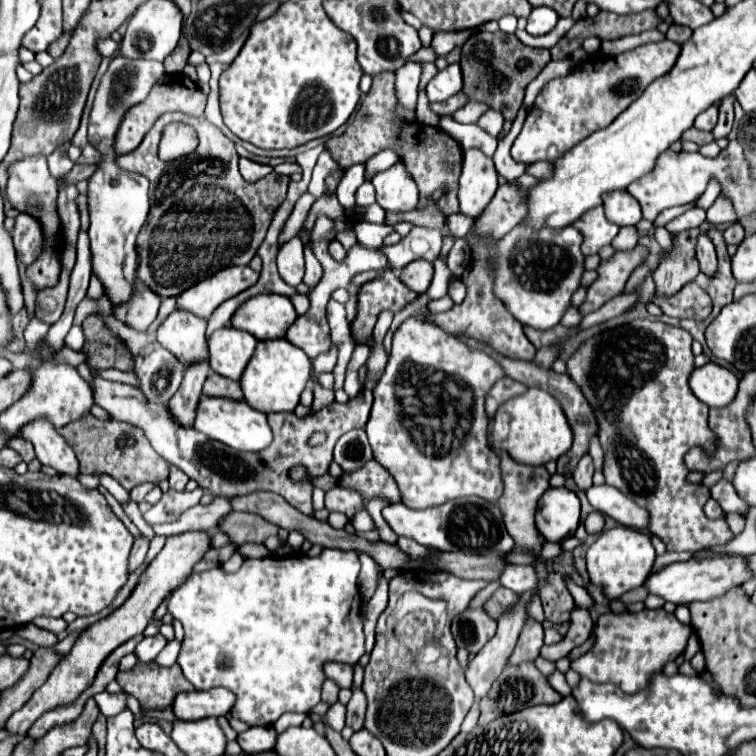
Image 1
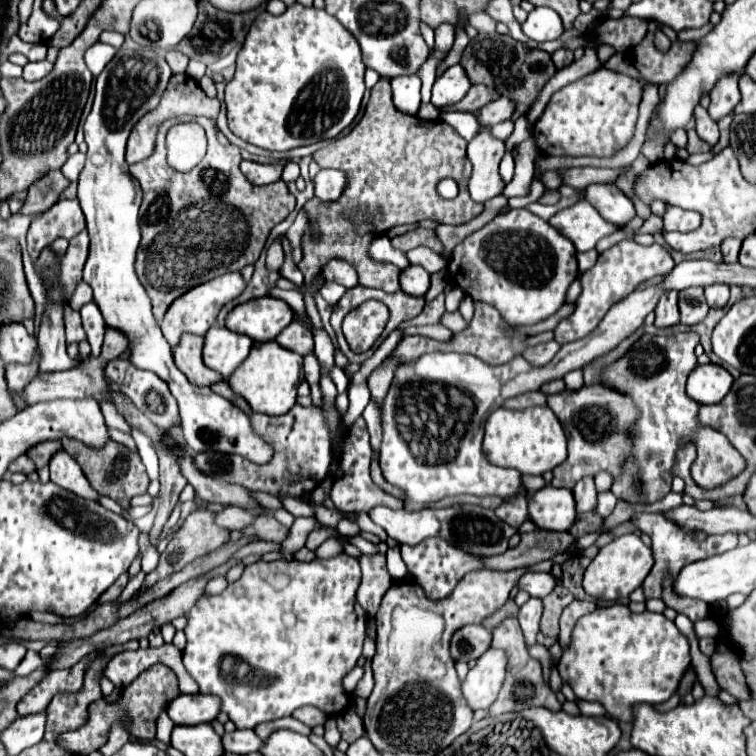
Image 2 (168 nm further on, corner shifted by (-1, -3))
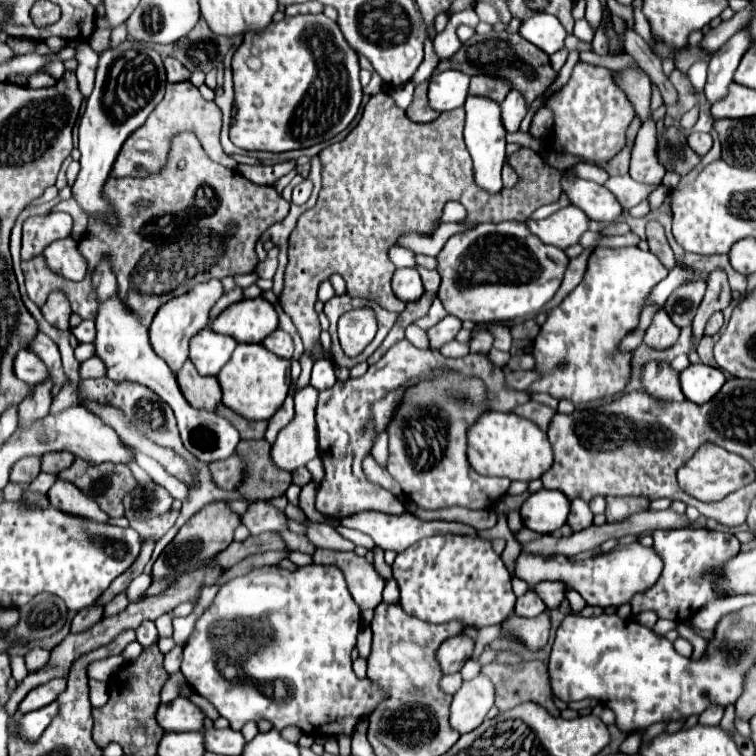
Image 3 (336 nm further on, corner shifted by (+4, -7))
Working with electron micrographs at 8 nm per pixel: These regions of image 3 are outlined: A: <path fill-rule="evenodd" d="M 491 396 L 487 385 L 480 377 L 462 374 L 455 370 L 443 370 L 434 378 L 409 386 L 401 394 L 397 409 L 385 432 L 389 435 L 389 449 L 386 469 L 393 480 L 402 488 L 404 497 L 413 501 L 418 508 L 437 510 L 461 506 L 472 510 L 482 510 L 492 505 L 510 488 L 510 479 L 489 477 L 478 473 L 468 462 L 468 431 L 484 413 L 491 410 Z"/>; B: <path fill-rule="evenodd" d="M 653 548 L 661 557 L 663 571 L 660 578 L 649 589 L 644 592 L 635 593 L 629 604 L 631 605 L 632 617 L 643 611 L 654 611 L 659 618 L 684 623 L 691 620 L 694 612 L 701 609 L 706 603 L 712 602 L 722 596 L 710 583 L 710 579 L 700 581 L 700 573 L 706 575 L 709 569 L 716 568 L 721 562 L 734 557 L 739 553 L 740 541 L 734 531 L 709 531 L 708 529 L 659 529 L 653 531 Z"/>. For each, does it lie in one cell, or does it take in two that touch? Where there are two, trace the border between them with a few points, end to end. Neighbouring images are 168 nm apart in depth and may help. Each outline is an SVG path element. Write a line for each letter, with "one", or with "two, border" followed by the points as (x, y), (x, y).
A: one
B: one

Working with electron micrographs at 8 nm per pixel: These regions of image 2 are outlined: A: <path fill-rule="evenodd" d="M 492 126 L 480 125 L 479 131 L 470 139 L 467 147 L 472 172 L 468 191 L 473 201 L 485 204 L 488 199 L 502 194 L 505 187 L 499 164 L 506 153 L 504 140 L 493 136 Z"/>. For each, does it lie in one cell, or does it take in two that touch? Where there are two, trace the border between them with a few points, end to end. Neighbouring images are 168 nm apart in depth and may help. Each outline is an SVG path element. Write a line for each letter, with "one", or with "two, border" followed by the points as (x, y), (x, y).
A: one

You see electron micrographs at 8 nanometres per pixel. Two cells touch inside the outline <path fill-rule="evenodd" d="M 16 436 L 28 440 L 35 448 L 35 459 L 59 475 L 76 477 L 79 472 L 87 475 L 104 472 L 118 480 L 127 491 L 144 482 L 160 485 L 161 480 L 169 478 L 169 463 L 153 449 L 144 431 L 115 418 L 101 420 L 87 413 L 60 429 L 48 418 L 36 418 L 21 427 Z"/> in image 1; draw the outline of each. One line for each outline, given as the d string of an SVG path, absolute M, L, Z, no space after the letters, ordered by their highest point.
M87 413L79 420L65 424L58 432L74 449L80 473L95 475L104 472L118 480L127 491L144 482L160 485L161 480L169 478L169 463L157 454L138 426L115 418L101 420Z
M36 418L27 422L16 436L28 440L35 448L35 459L51 467L56 474L76 477L79 473L79 462L74 449L48 418Z

